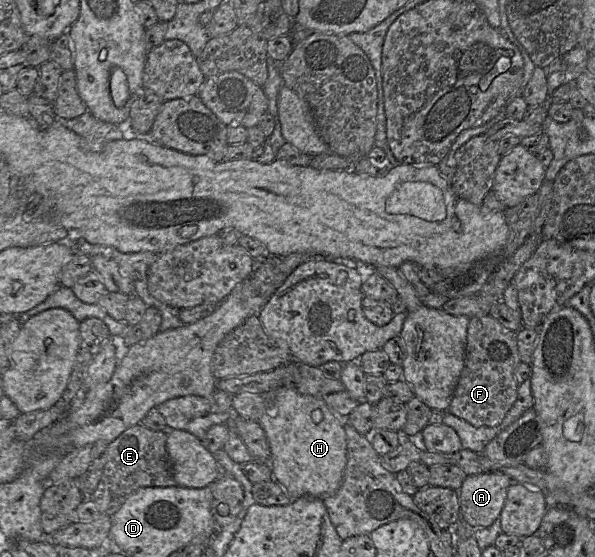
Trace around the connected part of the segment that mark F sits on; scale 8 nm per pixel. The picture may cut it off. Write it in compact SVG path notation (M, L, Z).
M489 314L470 318L464 367L447 411L474 427L499 425L517 399L519 384L516 381L516 370L520 362L516 332L507 329Z

